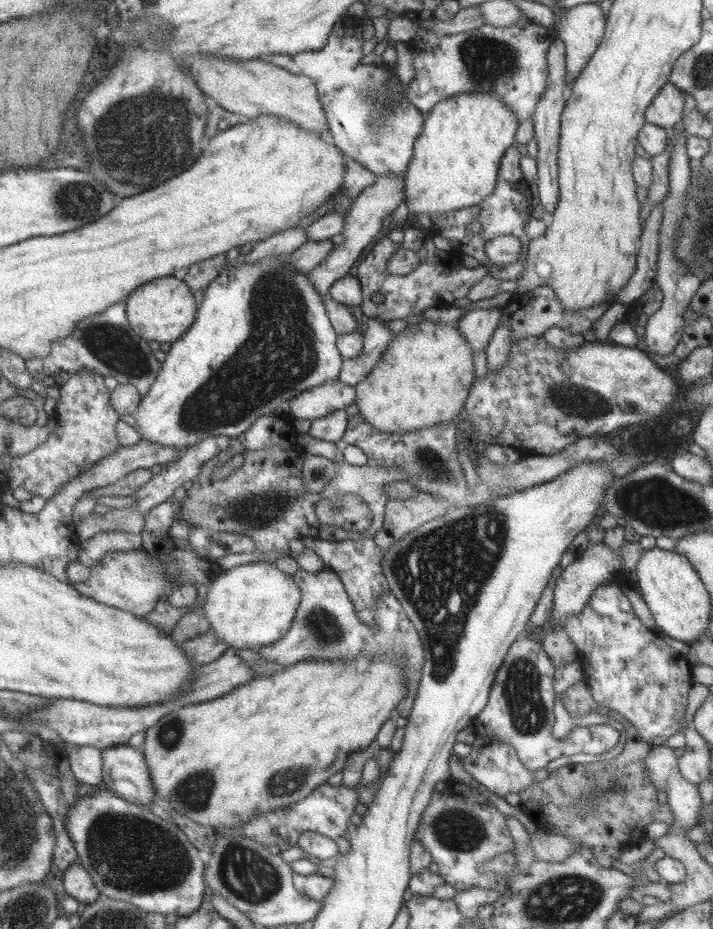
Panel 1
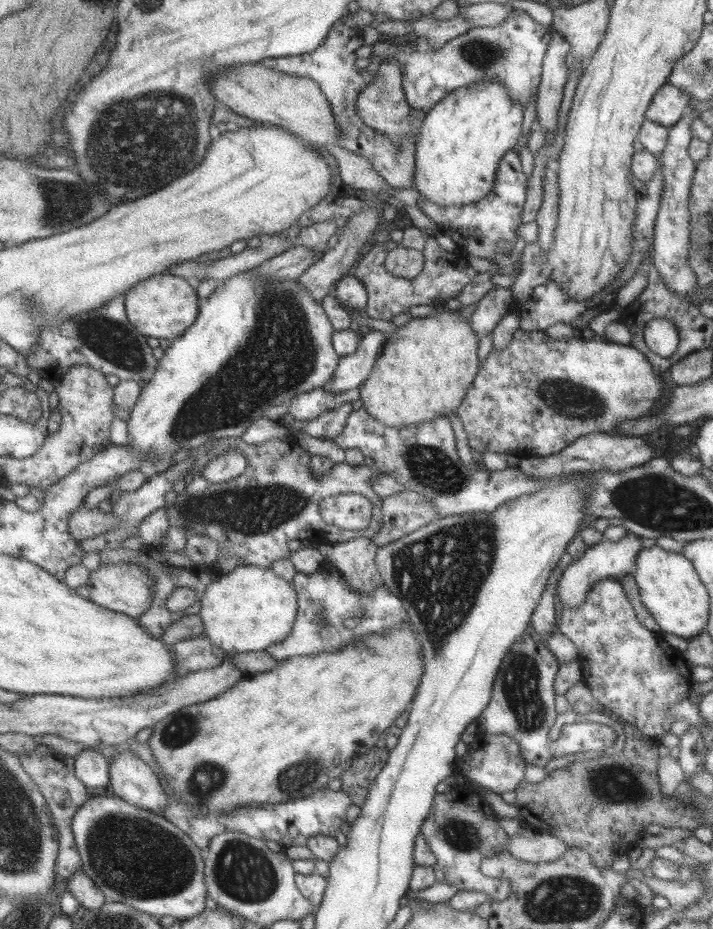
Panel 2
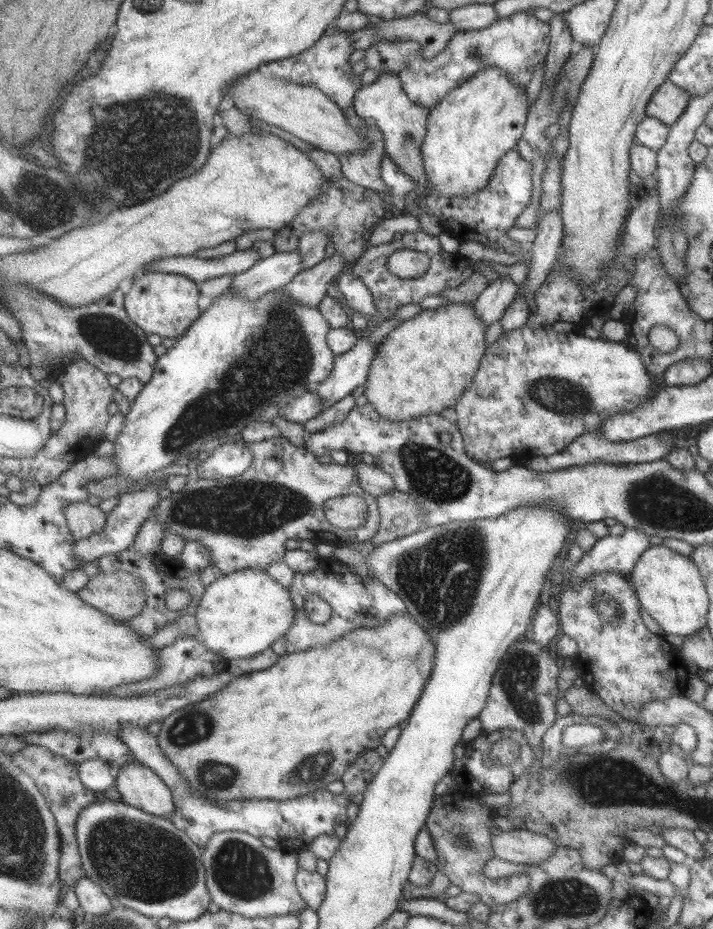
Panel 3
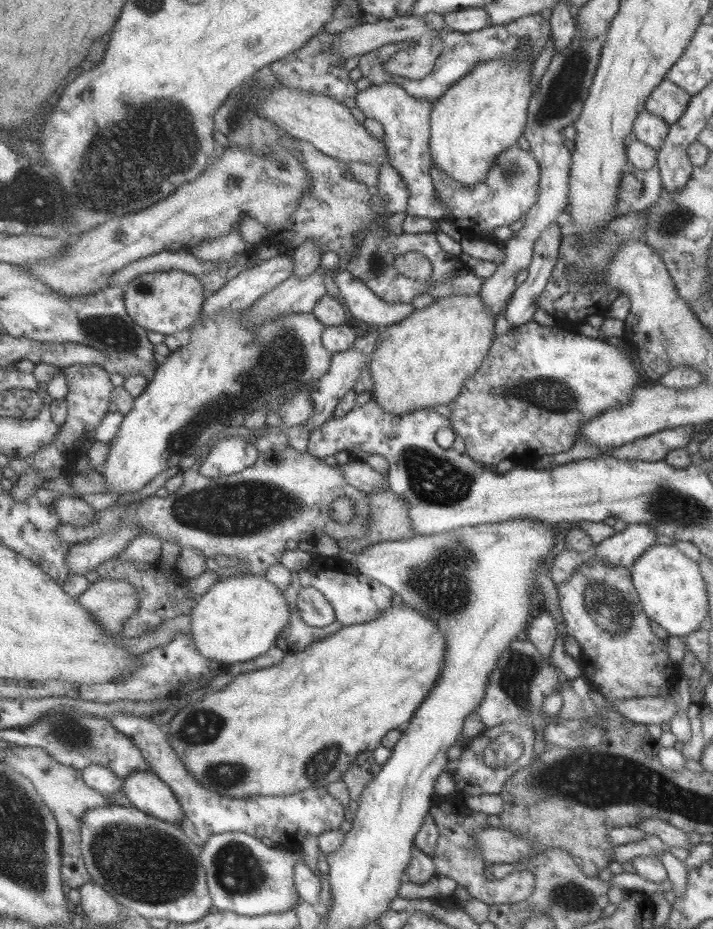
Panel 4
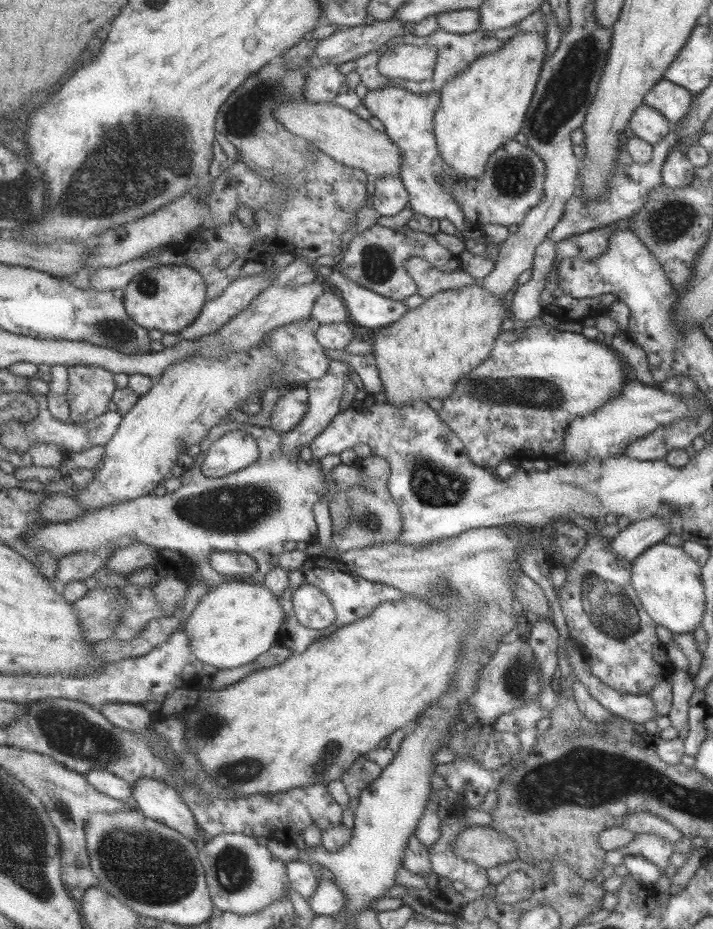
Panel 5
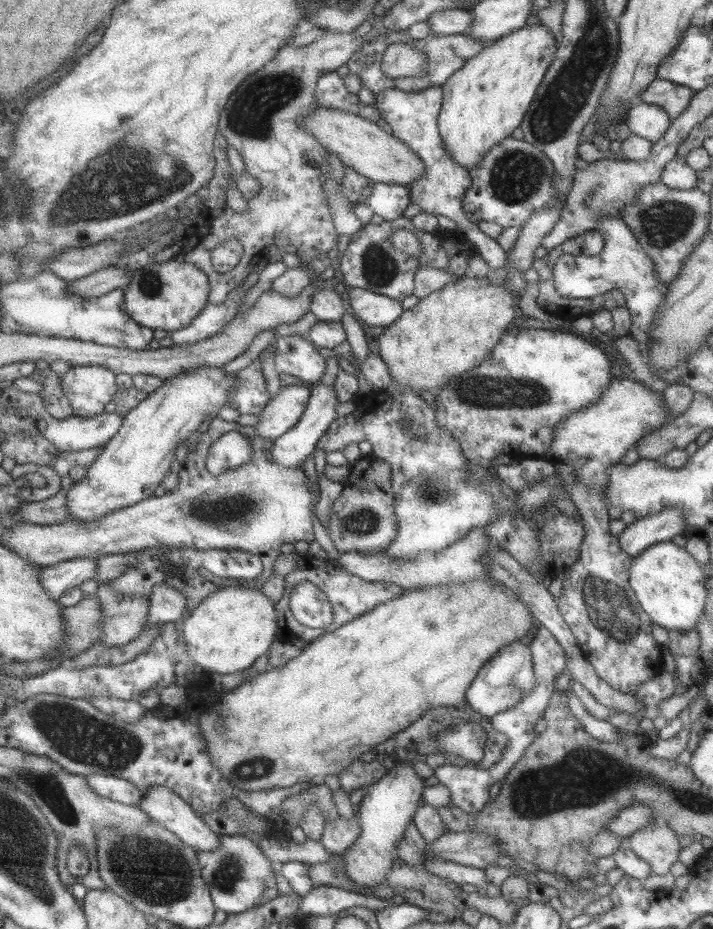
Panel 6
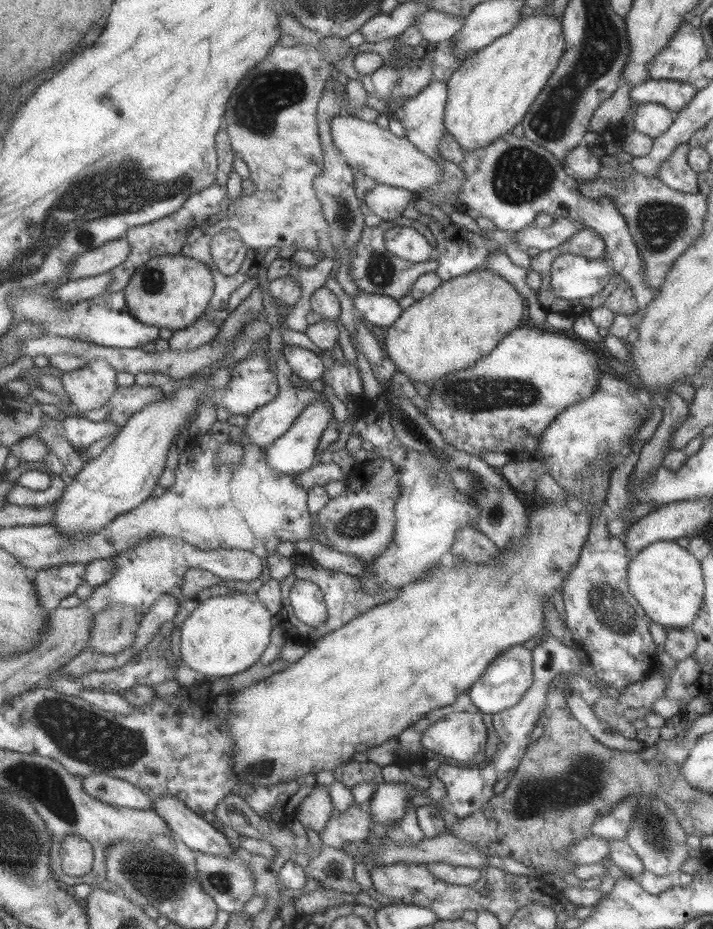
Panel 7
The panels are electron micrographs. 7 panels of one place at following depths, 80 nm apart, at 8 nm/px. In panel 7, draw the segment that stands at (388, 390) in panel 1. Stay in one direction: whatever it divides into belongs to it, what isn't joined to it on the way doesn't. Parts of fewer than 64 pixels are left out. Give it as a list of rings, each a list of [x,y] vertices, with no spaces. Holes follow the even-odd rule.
[[[473,270],[442,284],[428,296],[414,301],[386,327],[385,356],[413,382],[429,386],[448,372],[463,370],[491,353],[500,340],[526,320],[525,300],[497,274]]]

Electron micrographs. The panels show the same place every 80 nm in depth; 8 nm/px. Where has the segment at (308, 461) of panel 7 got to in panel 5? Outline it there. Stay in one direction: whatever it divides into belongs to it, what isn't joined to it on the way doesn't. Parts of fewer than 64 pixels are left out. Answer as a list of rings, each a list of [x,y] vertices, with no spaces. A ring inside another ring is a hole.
[[[331,360],[328,363],[327,372],[321,378],[304,383],[304,387],[308,392],[308,409],[305,411],[302,421],[293,430],[282,435],[282,451],[286,455],[298,456],[299,449],[305,445],[309,445],[310,440],[315,438],[323,430],[323,427],[326,428],[329,422],[331,422],[331,419],[340,412],[338,406],[350,369],[351,366],[347,362]]]

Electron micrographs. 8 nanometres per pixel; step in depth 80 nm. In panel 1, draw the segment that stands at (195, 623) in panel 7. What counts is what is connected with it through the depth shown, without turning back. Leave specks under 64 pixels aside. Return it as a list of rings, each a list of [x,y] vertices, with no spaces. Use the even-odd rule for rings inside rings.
[[[257,561],[220,571],[211,585],[203,609],[211,621],[212,630],[229,647],[257,650],[278,641],[287,632],[294,620],[300,596],[292,575],[281,572],[267,561]]]

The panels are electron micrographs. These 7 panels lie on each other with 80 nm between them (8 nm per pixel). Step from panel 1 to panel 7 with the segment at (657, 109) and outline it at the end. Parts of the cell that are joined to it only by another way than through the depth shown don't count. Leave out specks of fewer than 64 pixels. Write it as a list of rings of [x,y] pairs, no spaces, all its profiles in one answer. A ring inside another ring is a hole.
[[[647,78],[645,82],[632,87],[628,95],[634,102],[655,103],[676,113],[693,98],[696,92],[696,88],[688,82]]]

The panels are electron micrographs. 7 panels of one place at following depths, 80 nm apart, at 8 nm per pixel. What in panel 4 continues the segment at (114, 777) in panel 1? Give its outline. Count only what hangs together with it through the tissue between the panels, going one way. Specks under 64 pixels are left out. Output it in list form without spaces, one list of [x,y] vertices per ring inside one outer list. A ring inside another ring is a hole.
[[[139,772],[124,777],[122,790],[135,808],[181,826],[184,810],[173,789],[154,772]]]

